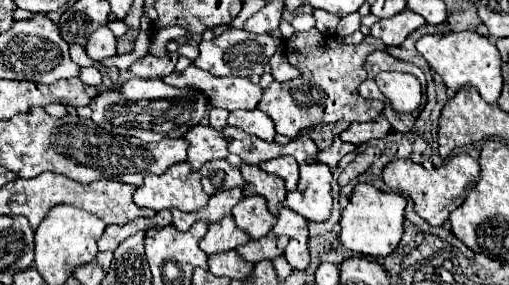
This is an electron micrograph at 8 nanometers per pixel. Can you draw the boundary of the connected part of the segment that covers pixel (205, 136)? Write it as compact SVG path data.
M194 126L184 136L188 140L188 162L192 164L192 170L200 170L210 160L228 158L228 140L222 136L220 130L214 130L210 126Z

